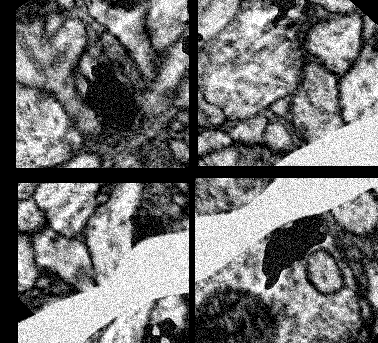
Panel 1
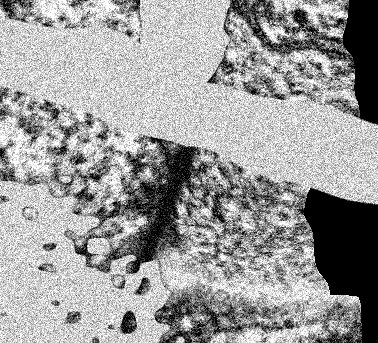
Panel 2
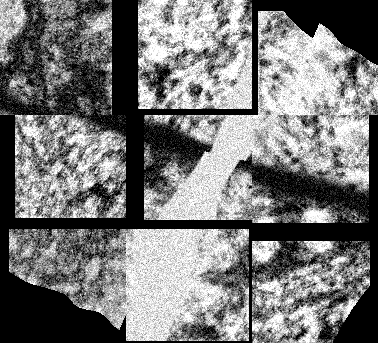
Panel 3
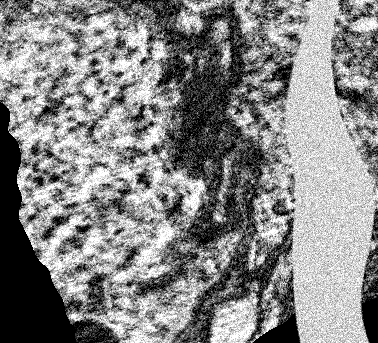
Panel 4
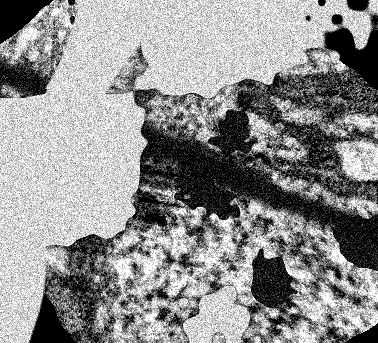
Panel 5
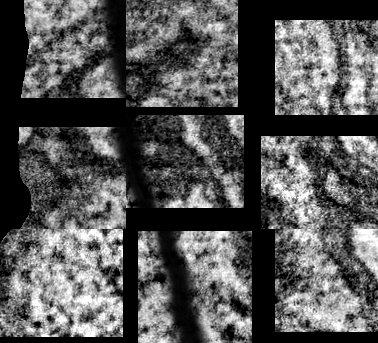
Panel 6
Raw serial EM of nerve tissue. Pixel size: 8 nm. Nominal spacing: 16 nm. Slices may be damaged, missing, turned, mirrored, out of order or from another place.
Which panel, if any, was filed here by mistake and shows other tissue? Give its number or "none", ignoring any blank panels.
1

